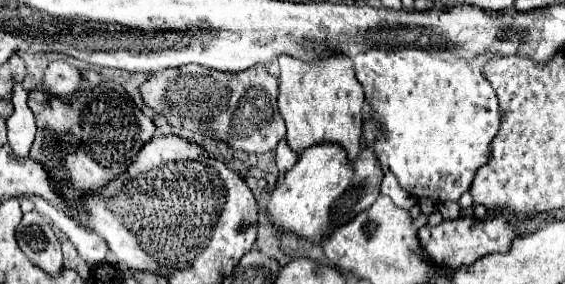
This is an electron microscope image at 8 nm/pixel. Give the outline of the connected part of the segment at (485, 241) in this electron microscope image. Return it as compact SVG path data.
M501 214L487 218L487 222L469 218L469 216L461 216L457 220L445 220L435 228L431 228L431 226L419 228L419 244L429 252L429 256L435 262L451 266L451 268L457 268L461 264L473 264L475 260L479 260L491 252L503 252L503 250L507 250L507 246L511 246L515 236L517 236L515 230L507 224L507 220Z

